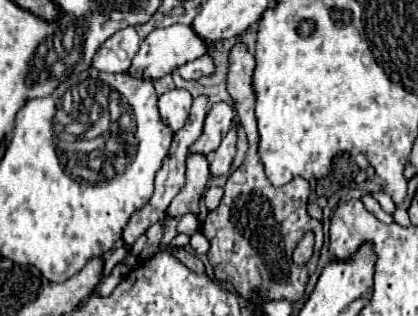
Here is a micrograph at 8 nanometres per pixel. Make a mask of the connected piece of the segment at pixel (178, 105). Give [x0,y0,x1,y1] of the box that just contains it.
[158,90,192,132]

